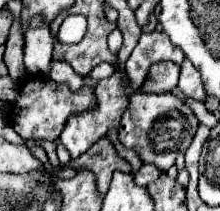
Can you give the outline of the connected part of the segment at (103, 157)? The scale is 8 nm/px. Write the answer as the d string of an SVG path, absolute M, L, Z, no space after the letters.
M108 137L98 139L98 143L94 143L82 157L78 157L76 161L70 161L68 167L90 169L96 175L100 193L106 193L106 189L110 187L114 171L130 173L130 163L118 155L118 151L114 149Z

